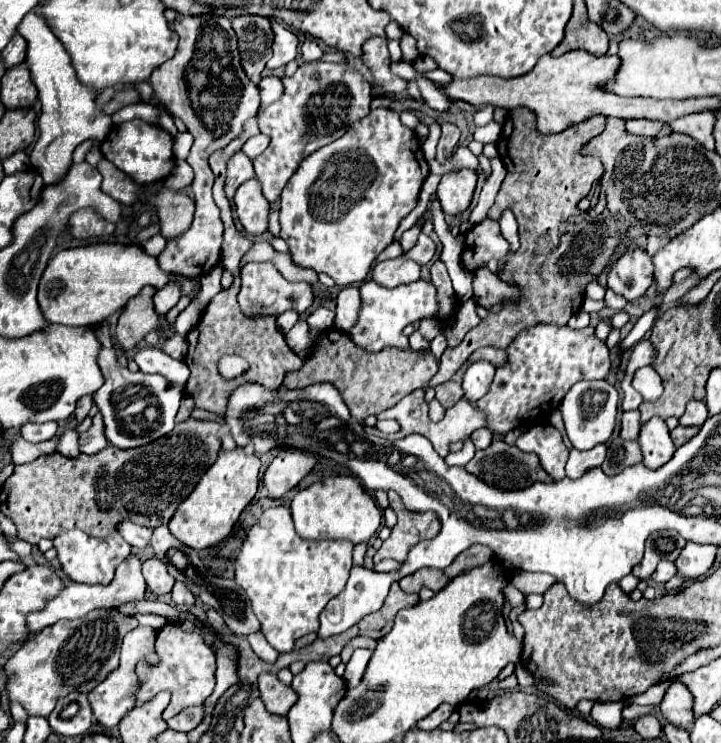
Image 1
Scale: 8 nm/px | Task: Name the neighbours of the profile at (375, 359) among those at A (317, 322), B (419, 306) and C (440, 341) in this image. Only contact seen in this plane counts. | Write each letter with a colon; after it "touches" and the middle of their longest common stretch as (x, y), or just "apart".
A: touches (324, 330)
B: touches (372, 349)
C: touches (434, 357)

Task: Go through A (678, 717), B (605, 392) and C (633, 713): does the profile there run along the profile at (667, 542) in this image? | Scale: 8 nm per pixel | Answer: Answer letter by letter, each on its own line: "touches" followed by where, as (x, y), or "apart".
A: apart
B: apart
C: apart

